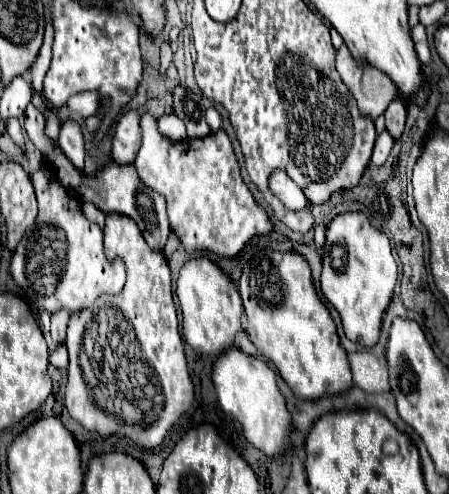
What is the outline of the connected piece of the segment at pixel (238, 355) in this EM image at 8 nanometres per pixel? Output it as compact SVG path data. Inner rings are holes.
M238 347L226 349L222 357L216 357L212 367L212 383L224 413L240 421L246 439L266 455L280 455L286 449L290 425L290 413L286 401L276 385L276 373L258 357L244 353Z

